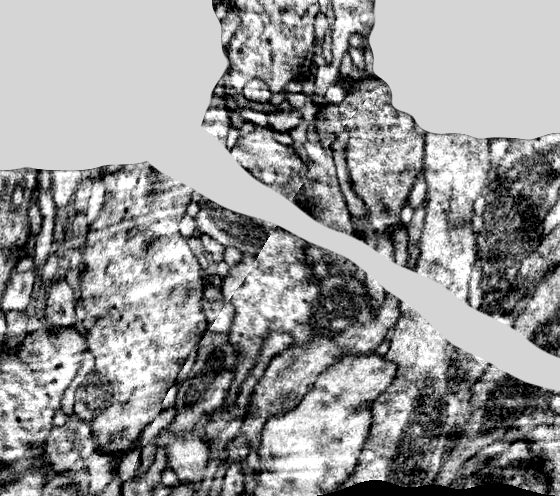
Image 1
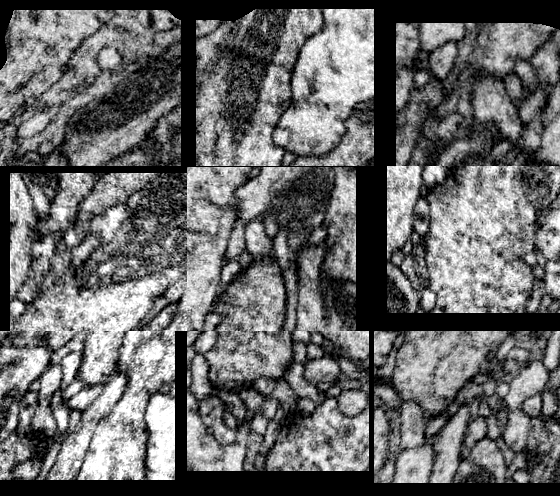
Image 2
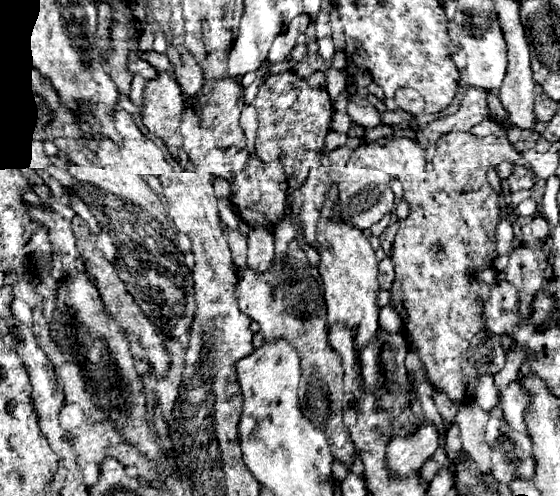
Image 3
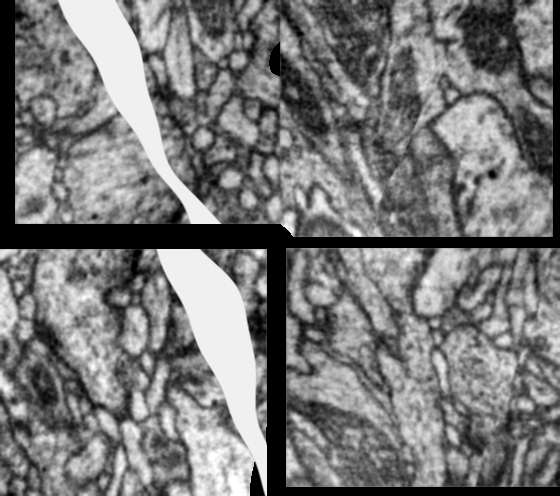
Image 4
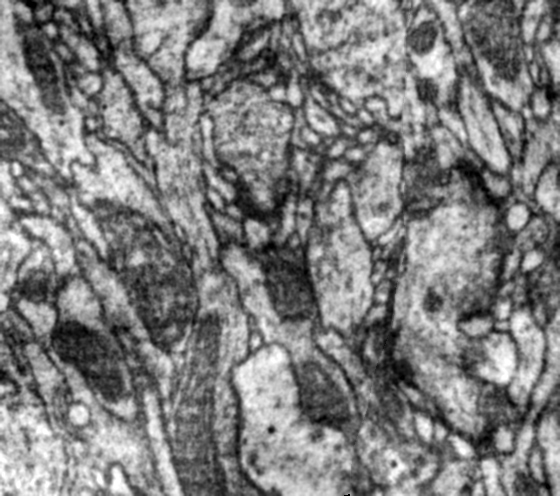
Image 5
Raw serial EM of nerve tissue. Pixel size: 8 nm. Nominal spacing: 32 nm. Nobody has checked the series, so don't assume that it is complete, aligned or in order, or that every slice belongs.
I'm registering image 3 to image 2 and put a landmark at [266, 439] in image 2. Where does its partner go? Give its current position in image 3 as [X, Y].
[335, 31]

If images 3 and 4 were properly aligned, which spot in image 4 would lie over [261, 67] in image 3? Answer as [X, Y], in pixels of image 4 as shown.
[447, 312]

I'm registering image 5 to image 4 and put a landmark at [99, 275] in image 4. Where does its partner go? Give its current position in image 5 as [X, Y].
[457, 304]

